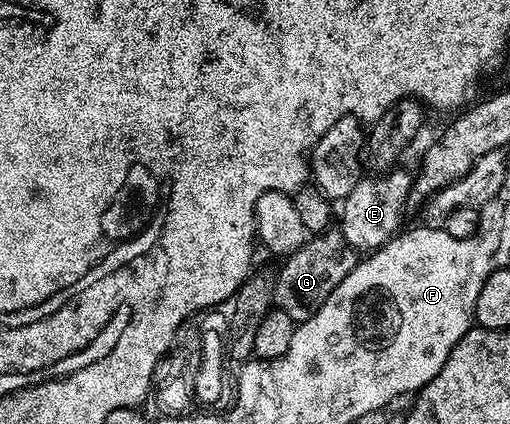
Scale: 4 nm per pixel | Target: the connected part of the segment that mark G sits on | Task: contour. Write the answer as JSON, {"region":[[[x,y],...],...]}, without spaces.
{"region":[[[329,229],[313,234],[304,246],[287,256],[274,275],[272,298],[275,306],[285,311],[293,321],[303,321],[319,309],[322,301],[338,289],[342,277],[350,273],[358,262],[358,252],[349,245],[339,229]]]}

